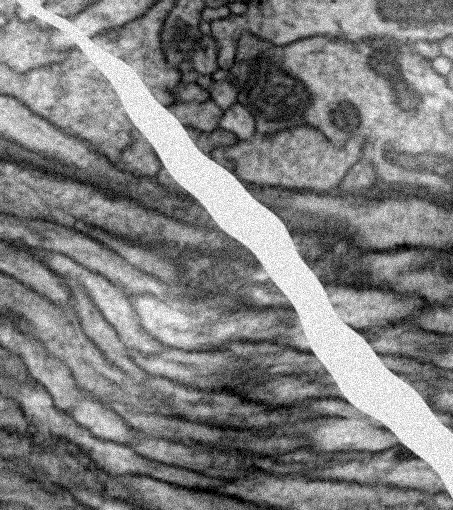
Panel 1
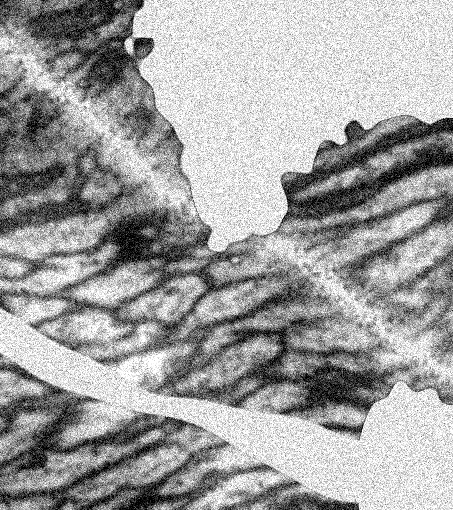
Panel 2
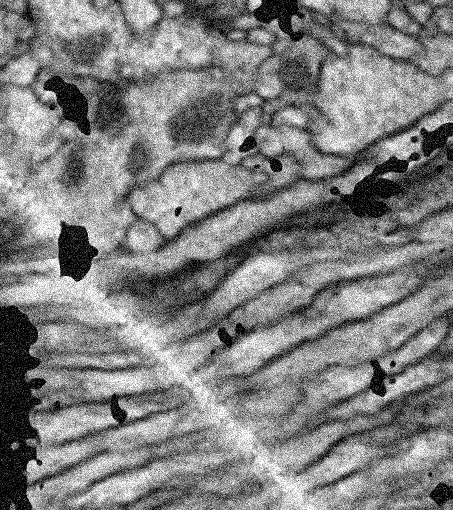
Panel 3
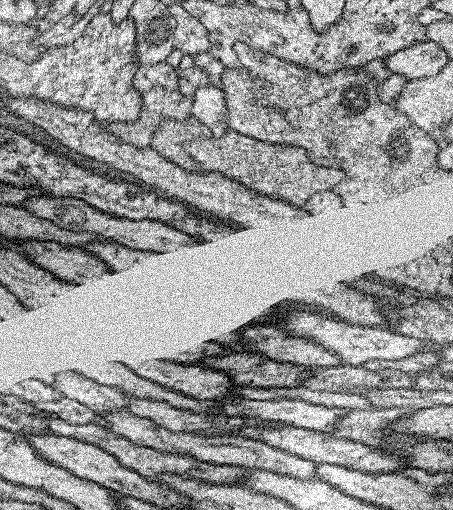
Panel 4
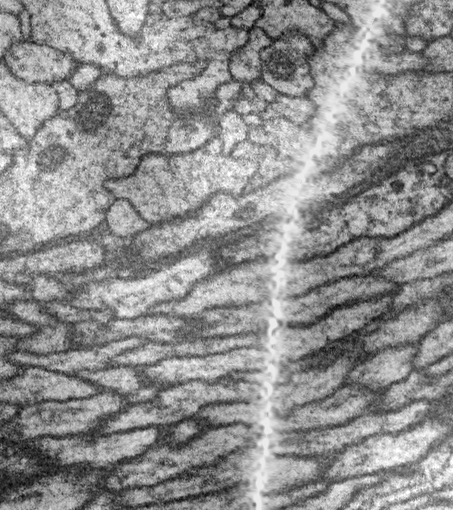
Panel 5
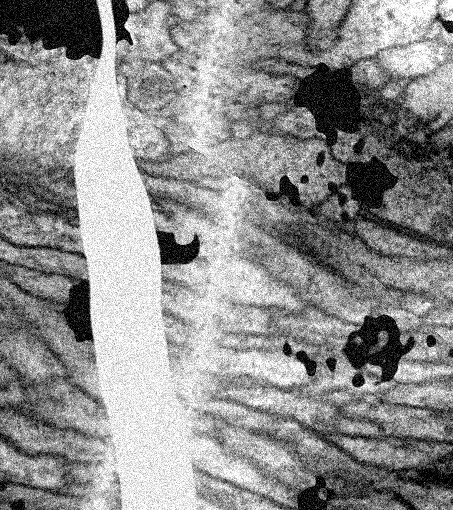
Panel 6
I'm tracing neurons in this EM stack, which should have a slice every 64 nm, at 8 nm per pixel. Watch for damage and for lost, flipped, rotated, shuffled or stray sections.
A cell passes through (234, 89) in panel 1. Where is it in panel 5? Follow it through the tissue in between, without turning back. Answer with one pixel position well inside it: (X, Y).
(243, 107)

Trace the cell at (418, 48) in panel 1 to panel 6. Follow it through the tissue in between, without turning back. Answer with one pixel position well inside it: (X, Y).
(366, 72)

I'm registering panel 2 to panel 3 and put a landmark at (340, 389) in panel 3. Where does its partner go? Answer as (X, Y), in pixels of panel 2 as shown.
(343, 338)

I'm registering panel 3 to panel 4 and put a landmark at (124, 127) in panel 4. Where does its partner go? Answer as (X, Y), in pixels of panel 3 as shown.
(338, 159)

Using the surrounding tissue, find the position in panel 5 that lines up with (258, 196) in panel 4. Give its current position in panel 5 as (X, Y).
(185, 211)

